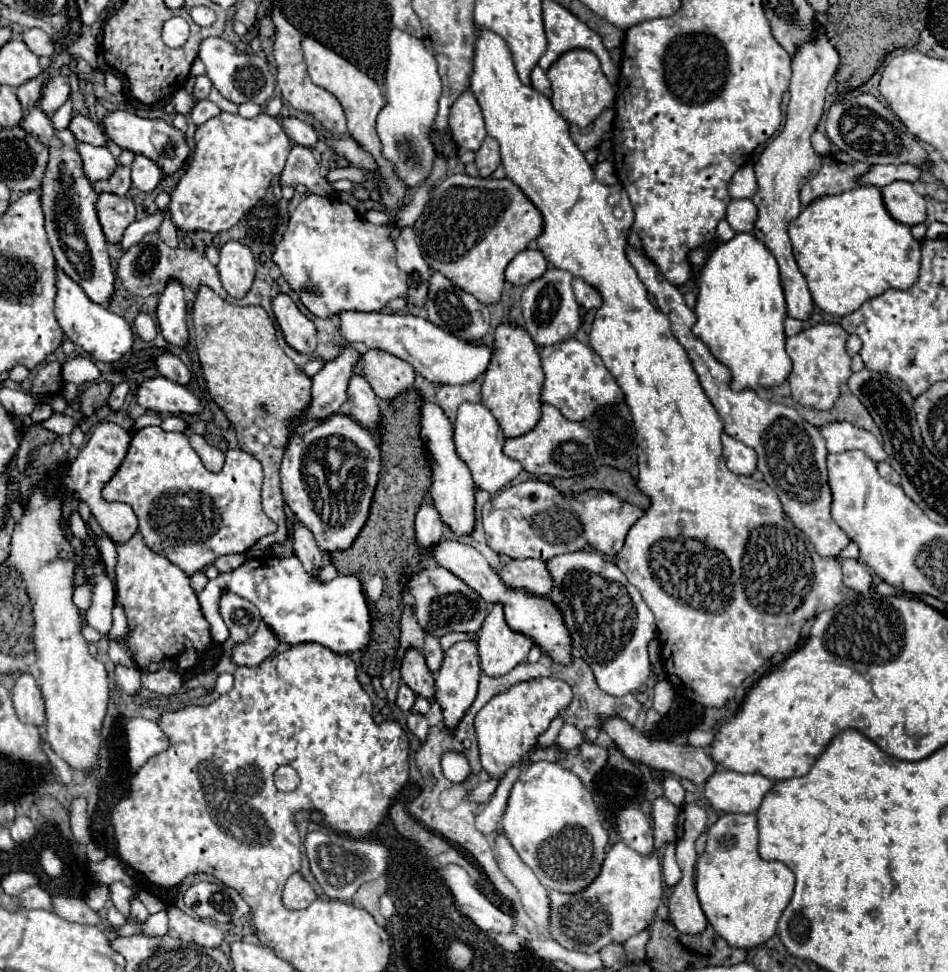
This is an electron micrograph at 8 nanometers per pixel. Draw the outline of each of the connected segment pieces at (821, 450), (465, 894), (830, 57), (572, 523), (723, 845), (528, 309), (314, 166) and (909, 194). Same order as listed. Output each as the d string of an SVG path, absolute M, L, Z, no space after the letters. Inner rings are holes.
M626 246L626 256L634 266L636 274L640 276L642 284L646 286L646 290L656 298L660 312L668 314L672 324L672 334L684 346L706 396L710 398L710 402L714 404L716 412L724 422L724 432L744 442L758 454L758 470L764 474L764 482L776 492L790 520L800 530L804 530L804 534L808 534L816 552L824 558L838 558L840 552L848 546L850 538L840 530L840 526L830 516L832 496L826 478L828 450L816 426L806 422L794 408L778 402L768 402L760 398L758 392L754 390L738 390L738 392L732 390L730 370L724 364L720 364L712 356L708 346L692 334L692 326L696 324L696 314L686 306L682 292L674 284L670 284L660 274L658 266L652 260L648 260L642 252L634 250L632 246Z
M450 864L442 870L438 870L444 878L446 886L450 888L458 908L462 914L466 914L480 930L486 932L510 932L512 930L512 918L498 910L470 880L464 868Z
M820 24L818 36L814 42L808 46L802 46L796 56L792 58L792 80L790 80L790 104L788 104L788 116L782 132L778 132L764 148L760 154L754 174L758 182L758 190L752 198L752 202L758 208L758 216L754 222L752 234L764 242L764 246L774 254L778 266L780 266L780 278L782 278L782 288L788 304L788 316L796 320L808 320L814 310L814 302L810 296L810 290L806 286L806 280L802 272L796 266L796 260L792 256L792 244L788 238L788 222L796 218L802 210L800 204L800 190L802 186L812 180L822 164L822 156L818 156L812 150L810 144L810 134L816 130L818 120L822 118L822 108L824 108L824 98L826 98L826 88L832 80L832 76L838 70L840 56L836 48L828 42L824 26Z
M528 480L490 498L482 506L482 524L488 546L500 556L536 558L546 562L552 556L582 550L584 546L594 546L606 556L616 556L624 546L630 526L642 514L644 510L616 498L614 494L588 490L562 496L552 484Z
M724 814L706 836L706 850L696 862L696 892L710 926L732 948L762 946L776 934L778 918L792 898L792 870L782 862L764 862L758 856L756 814Z
M550 266L542 278L530 282L522 292L522 314L526 322L526 332L532 336L536 346L544 348L570 340L580 328L580 310L572 292L572 280L574 276L566 270Z
M306 146L292 148L286 168L282 170L280 184L286 184L286 186L304 184L304 186L308 186L310 194L320 194L320 196L330 196L330 192L334 194L328 180L320 176L318 162L316 162L312 150Z
M892 182L880 188L888 214L906 226L916 226L926 220L926 200L910 182Z

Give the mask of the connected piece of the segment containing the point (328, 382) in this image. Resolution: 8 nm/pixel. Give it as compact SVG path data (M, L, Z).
M346 348L334 362L324 364L312 378L312 402L304 408L300 420L326 420L346 408L346 386L358 358L360 354L354 348Z

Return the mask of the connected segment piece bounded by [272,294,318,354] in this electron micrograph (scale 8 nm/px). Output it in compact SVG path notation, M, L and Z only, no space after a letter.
M278 294L272 300L272 312L278 320L278 326L286 342L300 354L312 354L318 346L316 326L296 308L290 296Z

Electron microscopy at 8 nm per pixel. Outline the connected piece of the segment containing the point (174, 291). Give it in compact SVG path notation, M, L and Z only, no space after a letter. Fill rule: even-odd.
M172 280L168 282L158 302L158 324L166 342L180 348L188 344L190 332L188 332L186 318L188 318L188 312L184 302L184 288L180 286L180 282Z

